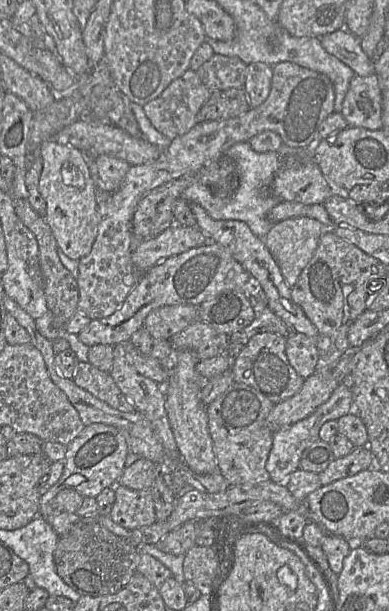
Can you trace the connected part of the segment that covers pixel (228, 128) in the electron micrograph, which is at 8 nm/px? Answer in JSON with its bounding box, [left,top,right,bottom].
[76,61,335,320]

